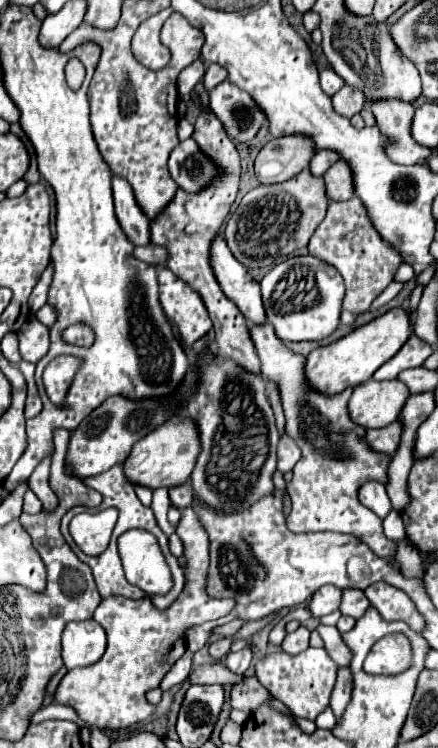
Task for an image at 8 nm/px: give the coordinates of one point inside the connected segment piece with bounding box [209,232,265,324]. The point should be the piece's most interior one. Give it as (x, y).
(237, 284)

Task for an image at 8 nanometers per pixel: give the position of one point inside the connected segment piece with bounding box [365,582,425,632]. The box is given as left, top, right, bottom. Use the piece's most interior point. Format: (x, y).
(393, 604)

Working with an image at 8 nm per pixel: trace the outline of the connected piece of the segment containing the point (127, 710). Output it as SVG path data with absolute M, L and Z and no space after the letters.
M185 508L175 534L183 542L185 558L185 566L181 566L185 586L177 600L169 608L157 610L150 599L132 600L121 596L102 599L93 618L107 632L107 650L103 658L91 666L67 672L55 692L55 702L73 706L81 720L89 724L119 730L147 720L155 708L147 702L145 694L153 688L159 688L163 676L183 656L187 630L203 622L217 620L229 614L233 608L233 600L217 600L207 594L209 540L193 508Z

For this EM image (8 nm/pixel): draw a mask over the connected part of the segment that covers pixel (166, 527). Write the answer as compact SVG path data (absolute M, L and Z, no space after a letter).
M159 488L159 490L153 490L153 504L151 504L151 510L155 514L155 520L159 524L159 528L171 536L175 532L175 528L169 524L167 520L167 510L169 510L169 496L167 496L167 488Z

